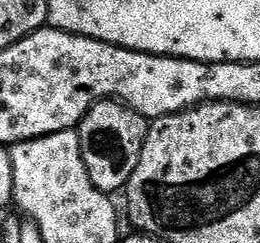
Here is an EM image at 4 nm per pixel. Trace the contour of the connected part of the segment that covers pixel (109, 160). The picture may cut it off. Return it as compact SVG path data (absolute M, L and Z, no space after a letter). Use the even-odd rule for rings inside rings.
M116 100L96 102L81 118L75 127L79 136L79 148L83 164L89 173L91 184L110 196L124 191L129 178L139 164L145 138L149 134L150 123L139 112L135 112L125 103Z

